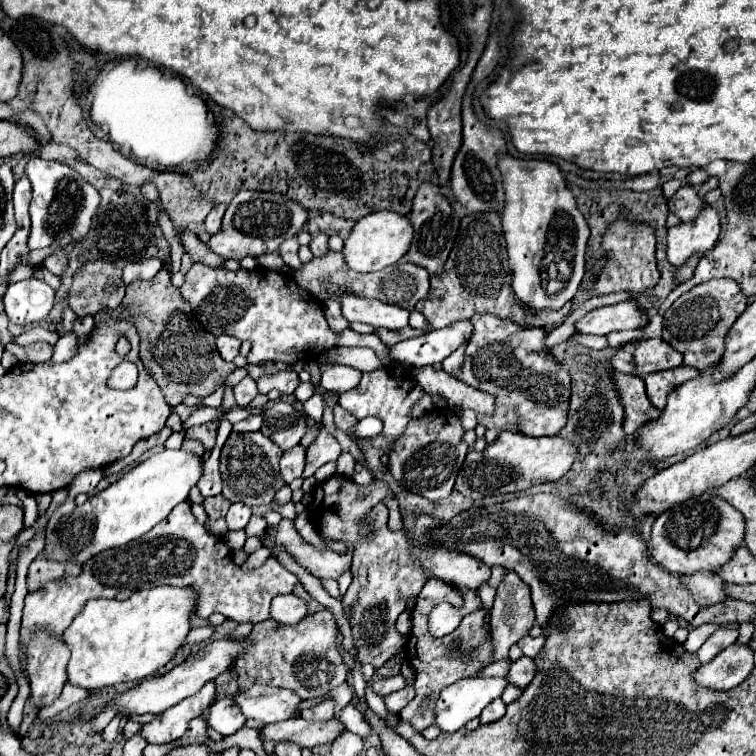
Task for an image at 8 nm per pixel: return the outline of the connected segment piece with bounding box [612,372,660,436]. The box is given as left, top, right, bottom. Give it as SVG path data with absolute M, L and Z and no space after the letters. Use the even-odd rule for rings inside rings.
M612 372L612 378L616 378L616 388L620 390L620 398L624 398L624 432L628 436L636 436L642 426L660 416L660 410L650 404L640 376Z

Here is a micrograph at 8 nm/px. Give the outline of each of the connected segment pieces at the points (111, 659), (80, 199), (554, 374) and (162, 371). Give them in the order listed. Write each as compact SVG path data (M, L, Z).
M154 586L150 590L138 590L138 592L134 592L124 602L118 602L118 600L92 600L92 602L88 602L88 606L84 606L84 610L74 618L72 626L68 626L68 630L62 634L64 636L64 642L72 650L72 656L70 656L70 662L68 662L68 682L70 684L76 684L76 686L82 686L86 690L92 690L92 688L104 688L104 686L112 686L112 684L118 684L118 682L132 682L132 680L142 680L146 676L152 676L158 668L166 666L176 656L176 652L178 652L180 646L184 646L186 636L192 630L190 618L196 612L196 606L198 606L198 600L196 598L198 596L196 596L196 592L192 588L188 590L188 588L172 588L172 586Z
M32 156L26 162L26 176L32 182L32 202L30 202L30 236L28 248L64 248L86 238L96 208L100 204L100 194L82 178L74 176L74 170L56 160L42 160Z
M474 314L470 322L474 334L456 378L466 386L492 394L496 400L494 414L478 414L478 424L486 426L486 430L516 424L526 436L560 434L568 420L572 384L568 368L544 348L546 330L520 328L516 322L494 314Z
M162 268L152 280L136 280L126 286L122 304L110 312L132 320L140 334L140 360L148 374L154 376L162 388L166 402L174 408L184 402L186 396L206 398L224 386L226 378L236 370L234 362L224 362L216 350L216 338L198 322L192 314L192 306L182 298L180 288L172 286L170 272Z

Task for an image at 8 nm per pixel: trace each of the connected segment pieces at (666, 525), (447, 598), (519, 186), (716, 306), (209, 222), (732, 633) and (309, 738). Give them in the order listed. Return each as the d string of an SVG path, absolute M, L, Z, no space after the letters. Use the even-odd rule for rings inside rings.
M706 492L690 498L660 514L652 526L652 556L654 560L674 574L694 574L700 570L716 574L718 568L730 562L736 546L744 542L744 516L722 498Z
M430 578L430 582L422 588L422 592L416 598L416 606L412 610L412 632L406 642L406 658L416 674L416 680L414 680L416 698L398 716L402 722L408 722L418 734L420 734L420 730L424 730L424 726L432 726L436 722L434 706L436 706L440 692L446 686L450 686L462 678L476 676L482 668L486 668L492 662L492 630L490 630L490 624L484 622L488 610L482 606L480 610L464 616L464 620L460 622L460 626L452 634L436 640L428 634L428 614L438 602L450 602L452 606L456 606L456 590L446 582ZM454 642L458 642L458 646L454 650L450 650L450 646ZM426 696L430 698L428 708L420 710L420 704Z
M498 154L498 170L504 178L506 202L502 210L502 226L510 266L514 270L514 294L532 308L558 310L574 298L582 282L588 224L584 222L574 194L566 186L564 176L554 162L522 160L512 158L510 154ZM550 280L560 280L560 288L556 292L548 290Z
M714 278L702 282L682 294L664 314L662 338L674 346L684 356L684 366L696 370L706 370L710 364L716 364L724 354L724 338L736 318L746 310L748 296L742 292L740 284L732 278Z
M216 204L216 206L210 210L210 214L208 214L206 220L204 220L204 228L206 228L208 234L214 234L214 232L220 230L220 222L222 222L224 212L226 212L226 204Z
M720 628L720 630L716 630L716 632L700 646L700 650L696 652L698 662L700 662L700 664L710 662L720 650L732 646L732 644L736 642L736 638L738 638L738 630L734 630L734 628Z
M296 716L260 728L260 736L272 742L300 742L302 748L314 748L318 744L332 744L344 730L344 724L336 718L328 722L306 722L304 718Z

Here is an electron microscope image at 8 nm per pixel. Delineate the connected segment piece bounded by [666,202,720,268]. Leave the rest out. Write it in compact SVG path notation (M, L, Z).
M706 204L700 208L700 214L690 222L680 222L678 226L668 228L668 260L674 266L684 266L694 252L710 250L720 234L720 214L714 206Z

